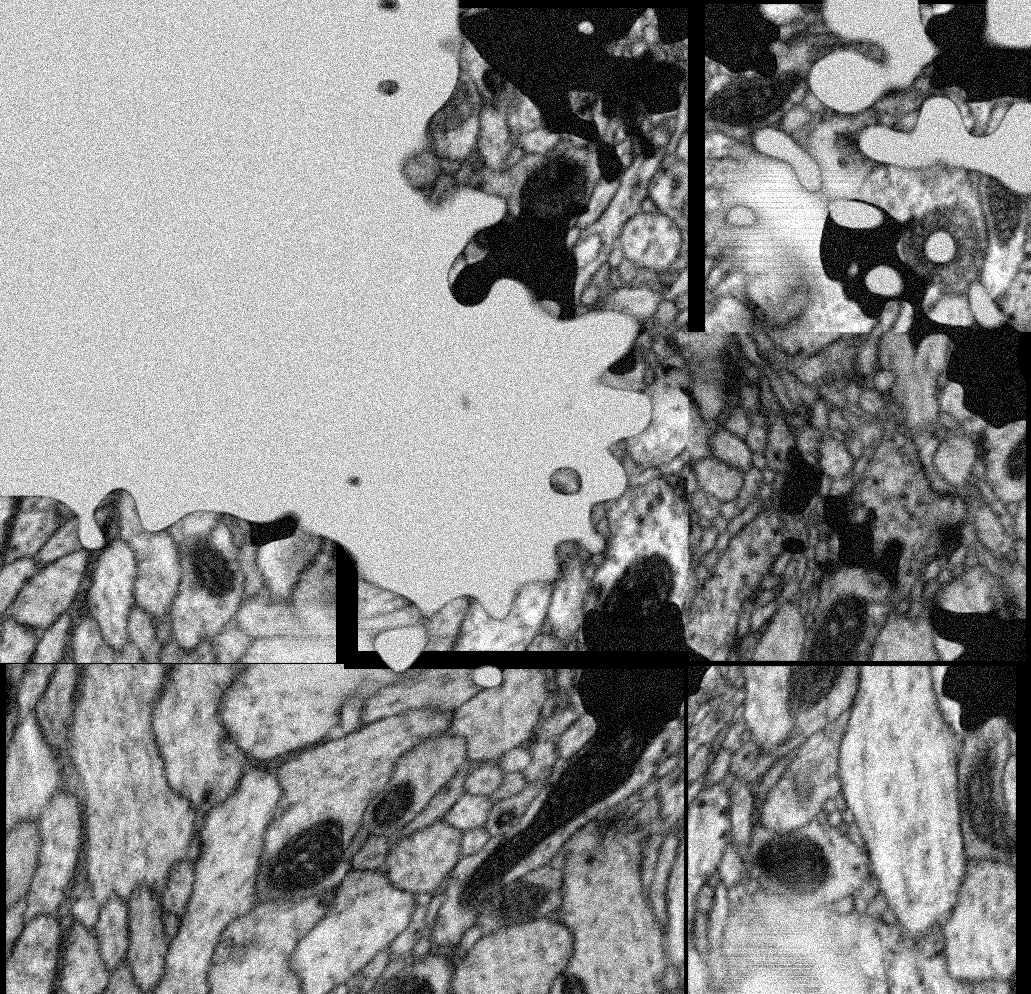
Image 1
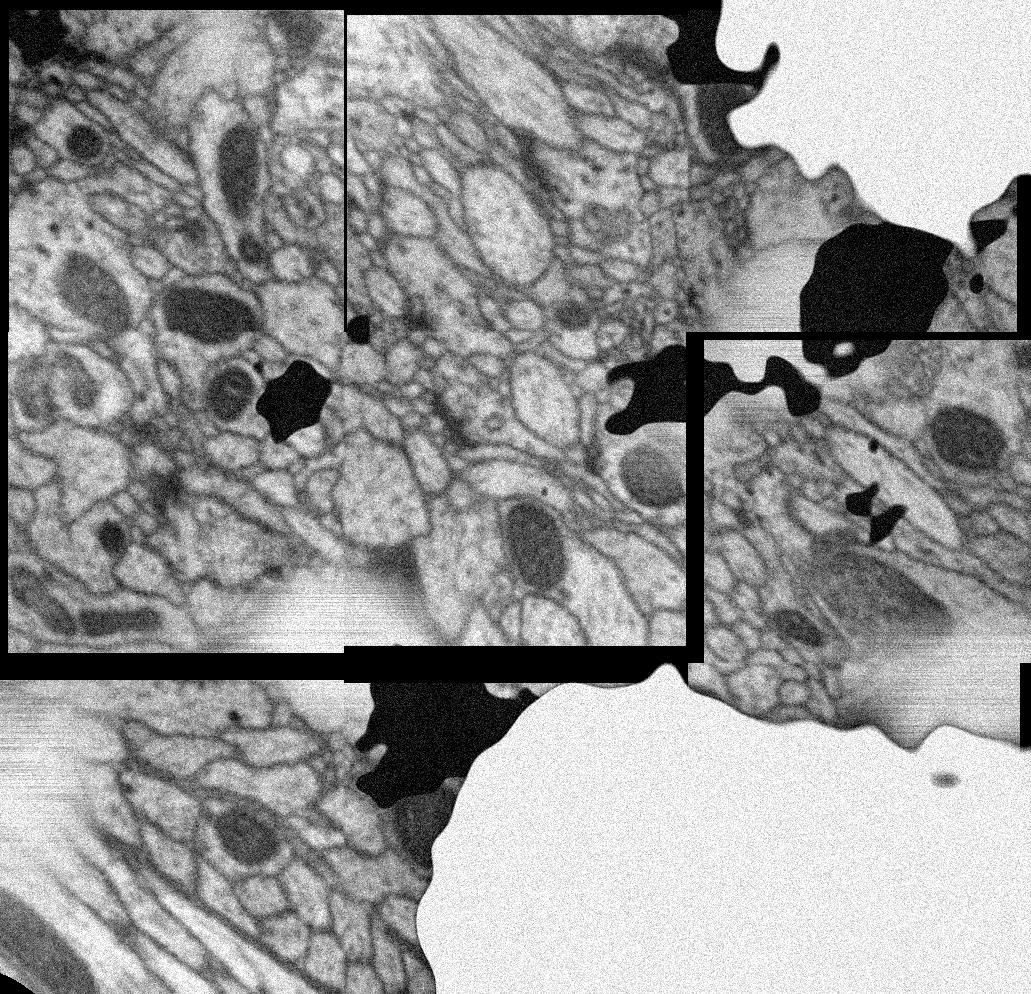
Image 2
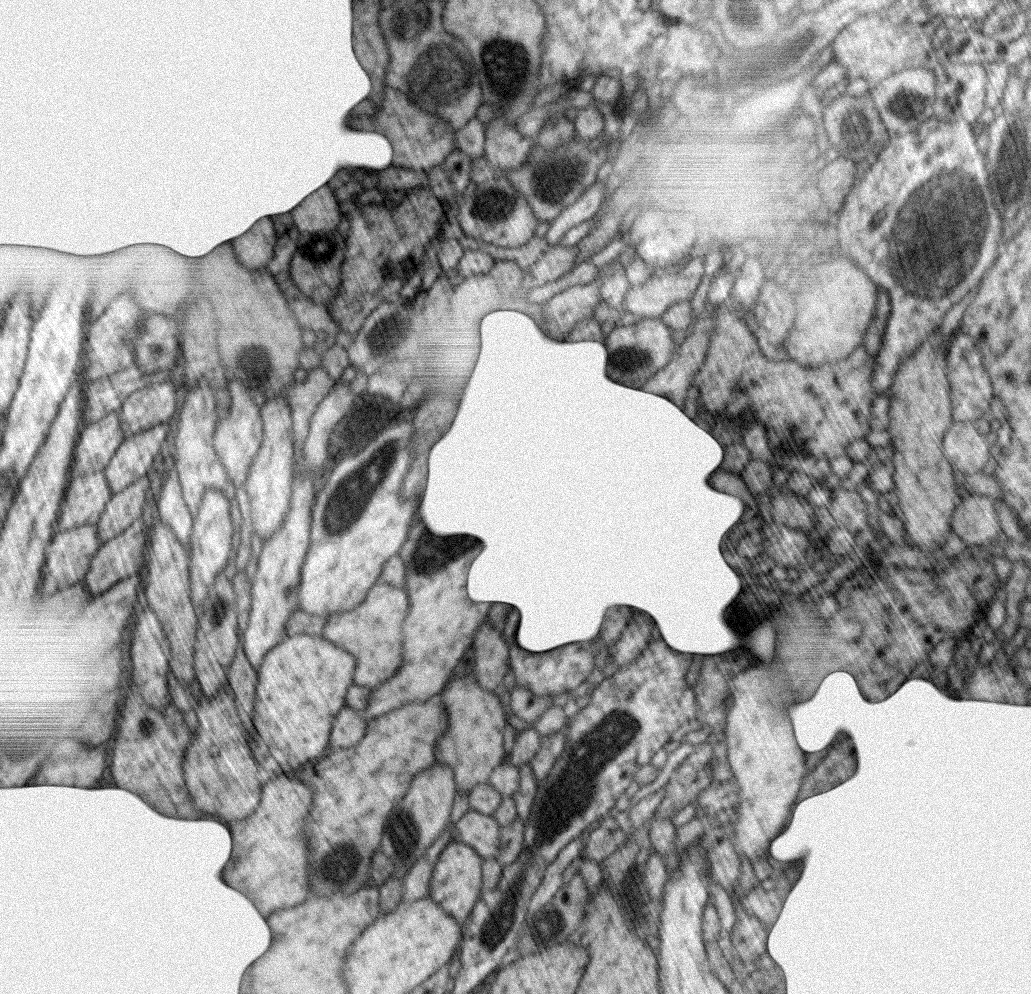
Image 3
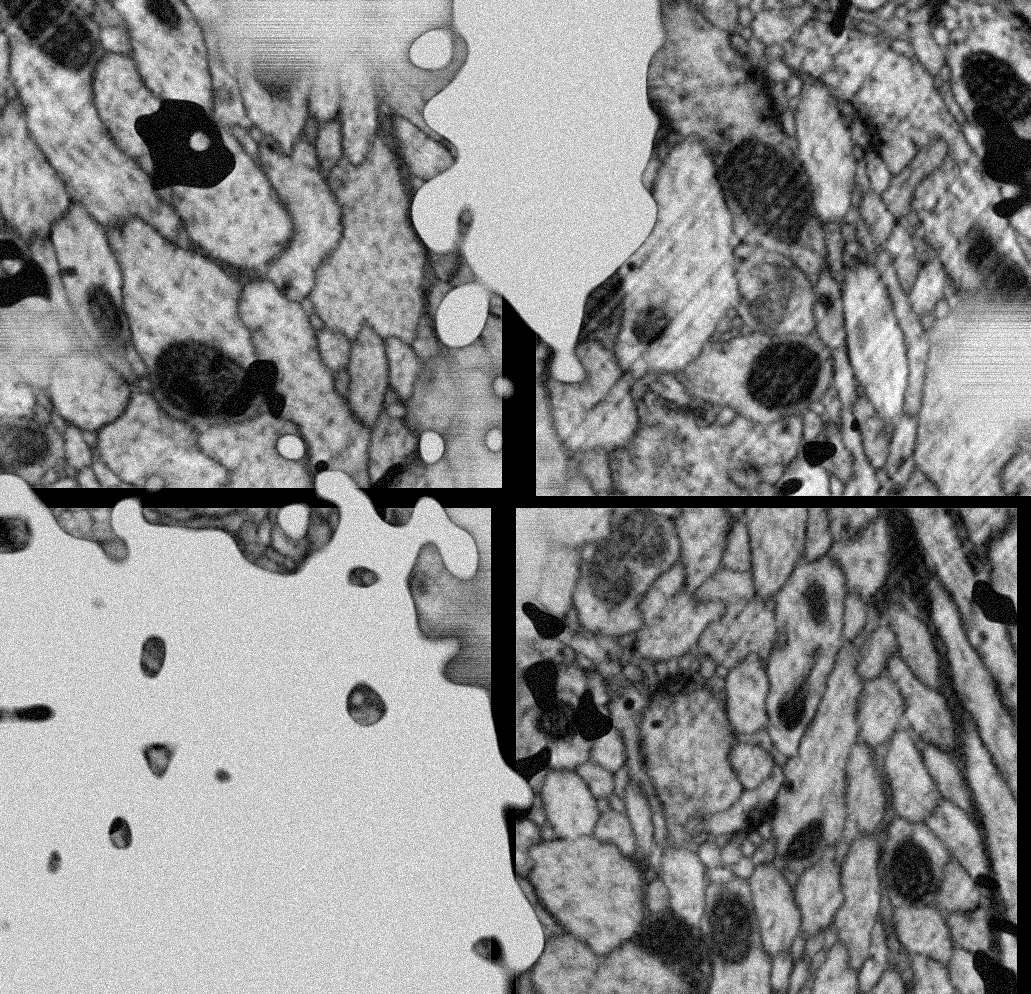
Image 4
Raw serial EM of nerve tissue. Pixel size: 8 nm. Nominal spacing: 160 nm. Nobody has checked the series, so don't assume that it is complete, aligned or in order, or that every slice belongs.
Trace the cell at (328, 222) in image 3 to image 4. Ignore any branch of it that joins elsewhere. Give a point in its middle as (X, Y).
(747, 686)

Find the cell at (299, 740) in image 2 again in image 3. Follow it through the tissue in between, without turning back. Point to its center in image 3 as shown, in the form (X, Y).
(238, 438)

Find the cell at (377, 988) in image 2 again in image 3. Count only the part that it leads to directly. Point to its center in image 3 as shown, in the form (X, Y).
(85, 500)

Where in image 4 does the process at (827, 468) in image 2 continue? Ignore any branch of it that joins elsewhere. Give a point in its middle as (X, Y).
(899, 195)

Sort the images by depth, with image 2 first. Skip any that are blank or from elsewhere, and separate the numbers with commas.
2, 4, 1, 3

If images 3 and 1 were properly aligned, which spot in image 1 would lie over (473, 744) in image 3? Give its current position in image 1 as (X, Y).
(505, 734)

